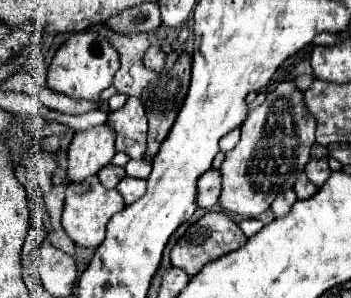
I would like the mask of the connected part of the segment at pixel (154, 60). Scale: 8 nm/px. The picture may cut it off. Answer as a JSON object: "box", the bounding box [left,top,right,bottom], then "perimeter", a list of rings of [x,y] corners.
{"box":[142,46,166,72],"perimeter":[[[150,46],[142,56],[142,64],[154,72],[160,72],[166,64],[166,52],[160,50],[158,46]]]}

